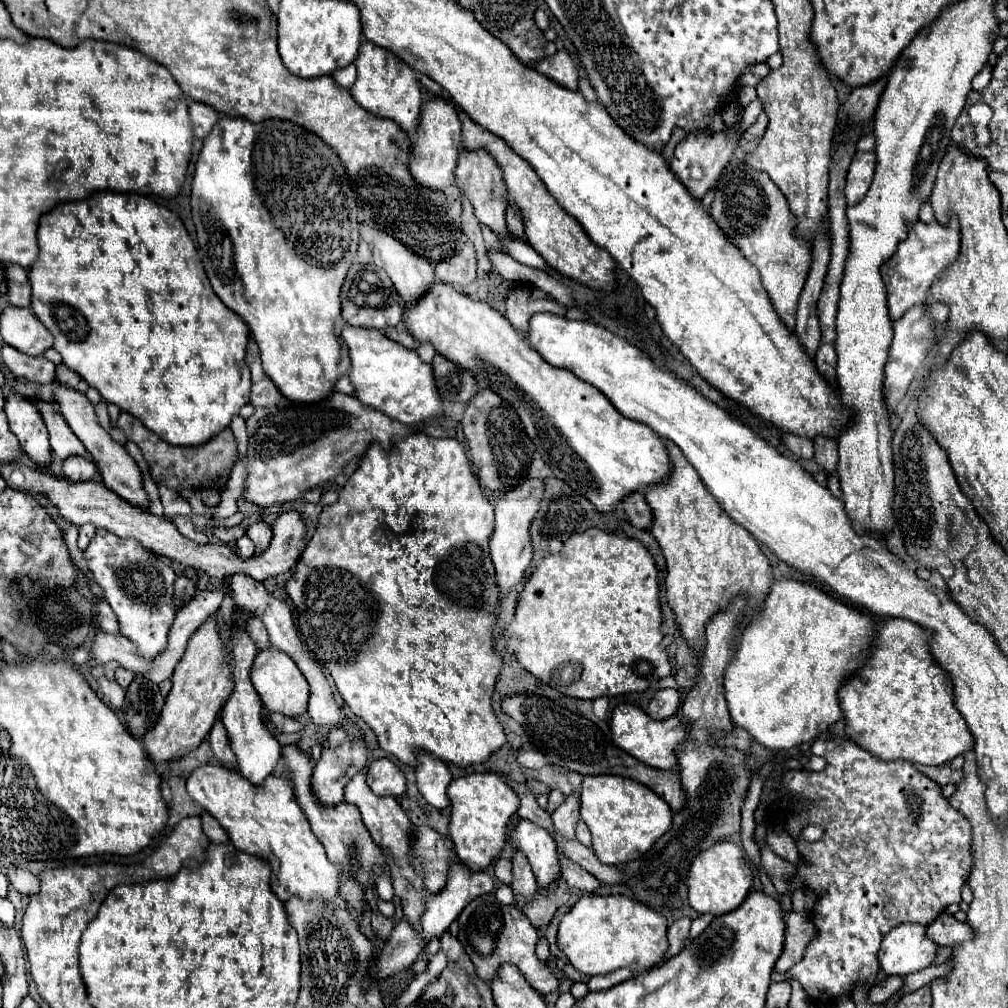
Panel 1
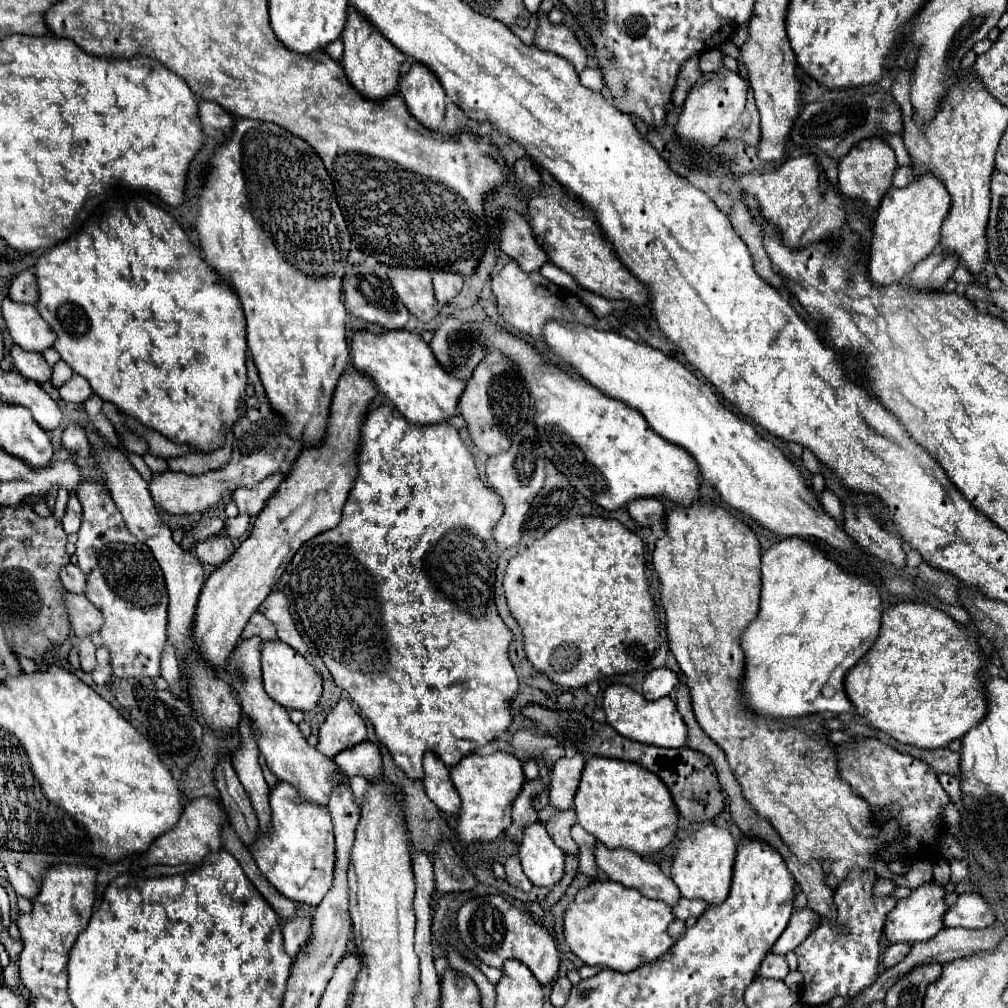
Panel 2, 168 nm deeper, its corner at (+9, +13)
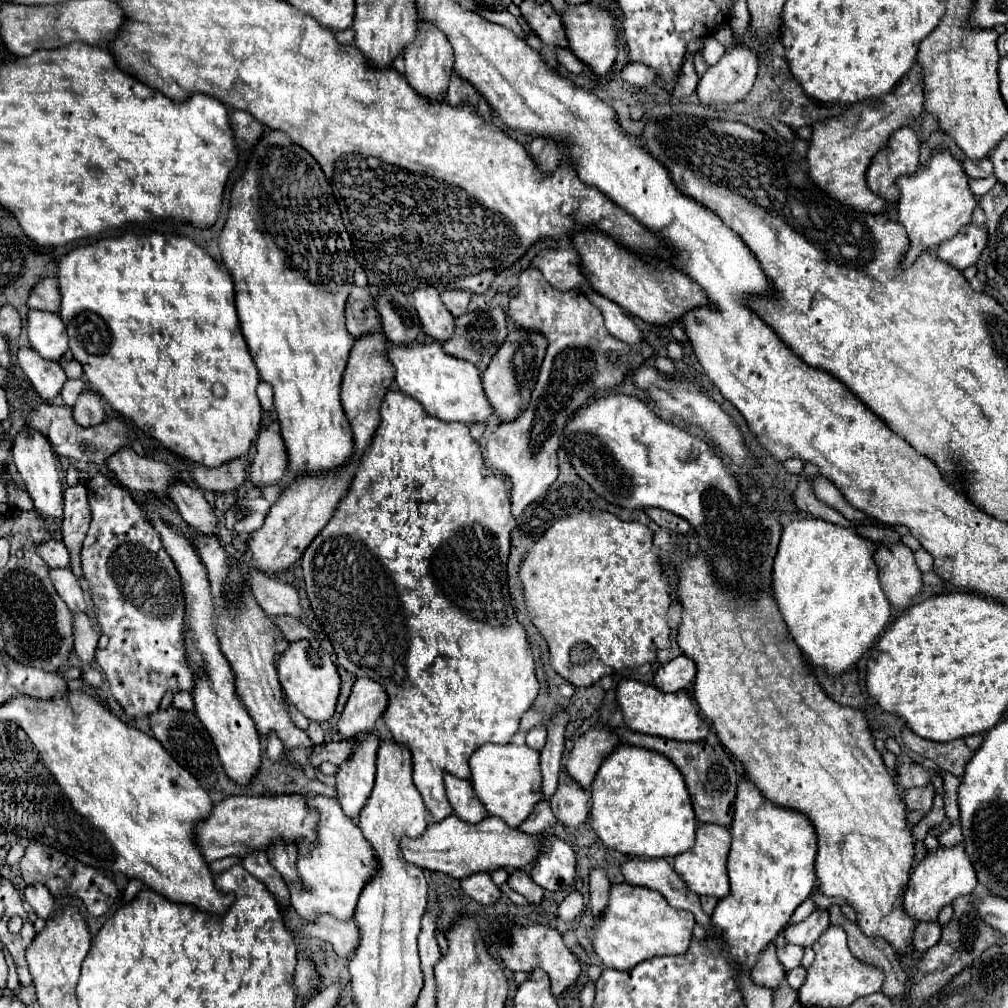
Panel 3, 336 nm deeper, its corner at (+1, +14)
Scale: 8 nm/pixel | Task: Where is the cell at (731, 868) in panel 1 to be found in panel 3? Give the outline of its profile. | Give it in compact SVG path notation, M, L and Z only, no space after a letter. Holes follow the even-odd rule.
M700 824L696 830L696 844L690 850L686 850L674 858L676 874L698 896L708 894L708 896L724 898L730 892L730 882L728 882L728 872L726 872L726 860L728 860L730 844L732 844L732 834L726 826Z

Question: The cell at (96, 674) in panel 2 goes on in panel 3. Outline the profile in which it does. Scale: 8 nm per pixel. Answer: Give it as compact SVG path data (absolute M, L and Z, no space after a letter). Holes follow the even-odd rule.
M90 666L90 668L86 668L86 670L84 670L84 680L86 680L88 684L92 684L92 686L102 686L104 676L102 676L102 672L100 672L98 668Z

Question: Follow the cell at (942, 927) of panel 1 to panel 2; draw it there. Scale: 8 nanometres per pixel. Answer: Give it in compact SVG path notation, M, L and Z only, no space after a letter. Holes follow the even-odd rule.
M962 893L958 901L946 911L944 927L966 927L982 929L990 927L996 921L996 913L984 897L976 893Z

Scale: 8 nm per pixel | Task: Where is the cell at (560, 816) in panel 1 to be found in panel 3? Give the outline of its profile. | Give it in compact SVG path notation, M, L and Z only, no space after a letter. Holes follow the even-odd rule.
M592 728L574 740L570 758L564 764L566 774L580 786L588 788L598 772L602 760L618 746L618 736L606 728Z

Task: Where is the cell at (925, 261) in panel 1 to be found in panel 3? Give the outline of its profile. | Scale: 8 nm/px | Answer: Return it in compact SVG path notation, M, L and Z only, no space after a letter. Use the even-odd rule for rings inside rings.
M948 150L934 154L914 174L898 178L896 186L900 190L900 200L896 206L896 216L898 216L896 220L906 228L908 238L910 238L910 246L902 258L902 268L910 268L922 252L932 250L938 244L950 240L956 232L960 232L962 226L970 224L976 198L968 188L968 178L960 162L954 160Z

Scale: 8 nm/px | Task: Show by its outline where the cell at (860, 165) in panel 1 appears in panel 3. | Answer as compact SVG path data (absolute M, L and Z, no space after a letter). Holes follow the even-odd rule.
M904 126L898 128L890 136L888 144L876 152L866 170L868 188L888 204L888 216L896 208L898 200L896 178L916 172L918 154L920 154L918 138L910 128Z

